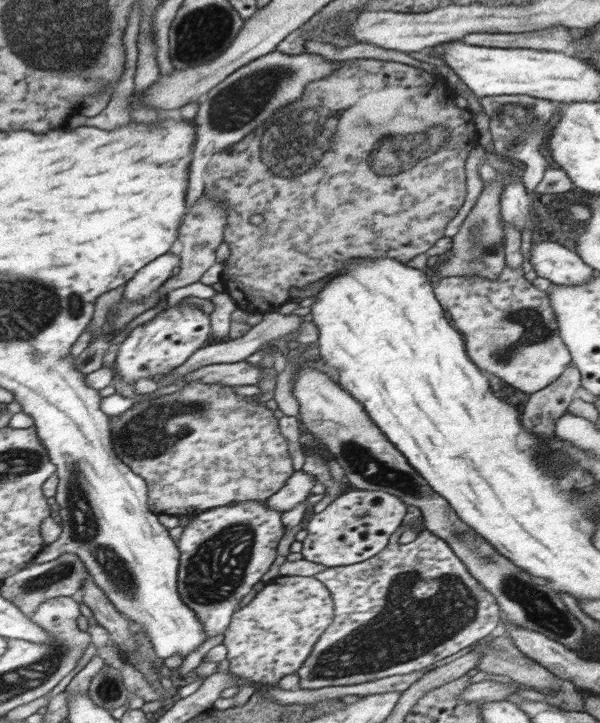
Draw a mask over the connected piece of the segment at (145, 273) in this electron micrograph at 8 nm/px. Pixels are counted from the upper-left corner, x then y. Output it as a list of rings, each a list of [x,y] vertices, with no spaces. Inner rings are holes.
[[[179,251],[155,258],[151,264],[144,266],[127,282],[122,299],[142,301],[142,299],[150,297],[150,294],[172,276],[172,270],[176,266],[180,266]]]

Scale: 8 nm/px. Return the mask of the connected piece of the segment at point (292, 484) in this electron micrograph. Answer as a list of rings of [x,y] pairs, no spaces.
[[[302,469],[294,471],[286,484],[276,494],[266,500],[267,508],[278,510],[281,514],[292,510],[298,503],[310,496],[316,479]]]

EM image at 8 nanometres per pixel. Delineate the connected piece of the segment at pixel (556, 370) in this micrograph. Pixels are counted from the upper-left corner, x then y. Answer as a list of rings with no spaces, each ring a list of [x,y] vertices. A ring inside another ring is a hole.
[[[505,266],[498,279],[484,277],[451,276],[443,277],[434,294],[443,309],[450,314],[456,329],[466,338],[468,357],[487,375],[495,375],[503,383],[518,391],[532,395],[555,382],[571,364],[571,354],[558,333],[558,321],[550,305],[548,290],[539,290],[524,277],[523,269]]]

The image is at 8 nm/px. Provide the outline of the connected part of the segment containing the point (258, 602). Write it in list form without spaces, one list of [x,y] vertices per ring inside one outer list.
[[[277,576],[273,581],[264,584],[256,596],[240,607],[231,616],[230,625],[224,632],[222,644],[228,649],[226,658],[230,665],[228,671],[240,678],[248,678],[252,682],[260,682],[264,687],[277,686],[286,674],[297,673],[302,663],[312,653],[320,635],[334,618],[334,604],[330,591],[315,576]]]

